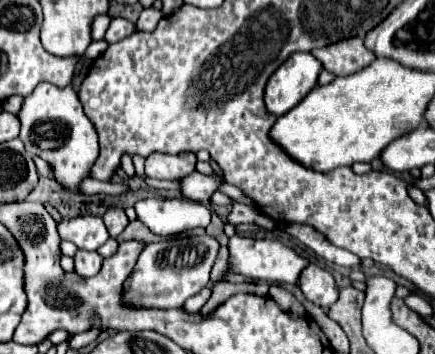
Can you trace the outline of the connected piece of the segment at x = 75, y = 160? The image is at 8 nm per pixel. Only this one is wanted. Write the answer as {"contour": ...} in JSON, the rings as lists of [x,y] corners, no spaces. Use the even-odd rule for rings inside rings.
{"contour":[[[41,82],[41,84],[37,84],[35,92],[31,92],[29,96],[23,98],[23,104],[21,104],[21,110],[17,112],[17,116],[21,120],[21,134],[19,134],[19,138],[23,138],[25,150],[36,154],[43,160],[47,160],[49,164],[53,164],[55,180],[59,184],[63,184],[65,188],[77,192],[77,184],[83,178],[87,178],[89,168],[93,166],[93,162],[95,162],[95,158],[99,154],[99,144],[97,144],[97,132],[95,132],[93,124],[89,122],[89,118],[85,116],[75,88],[71,84],[65,86],[65,88],[57,88],[53,84]],[[35,122],[39,122],[39,124],[41,122],[57,122],[57,124],[67,126],[67,138],[65,138],[63,146],[59,146],[55,150],[43,150],[43,148],[35,145],[31,138],[31,130],[33,130]]]}

